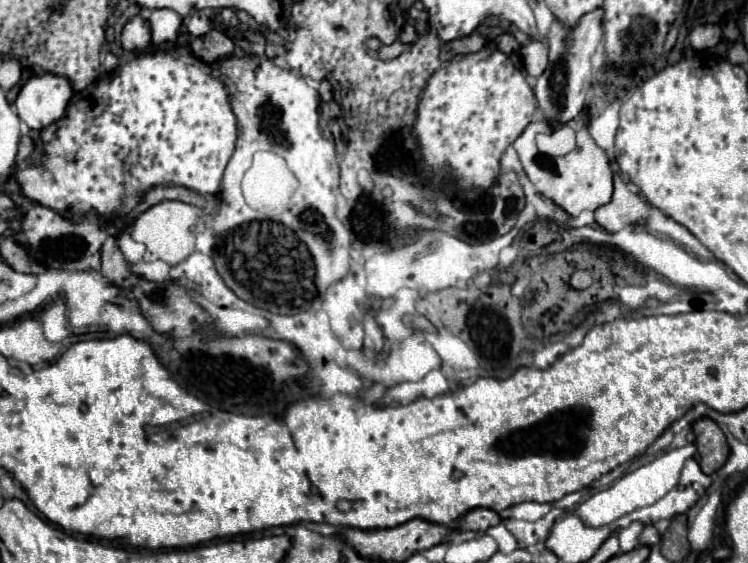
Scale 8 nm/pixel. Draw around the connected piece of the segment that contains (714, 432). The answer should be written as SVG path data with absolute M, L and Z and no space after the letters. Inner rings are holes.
M701 418L695 422L693 432L697 436L695 446L701 456L701 460L699 460L701 470L705 474L717 472L727 462L727 456L729 456L729 444L727 444L723 430L719 428L719 424L715 420Z

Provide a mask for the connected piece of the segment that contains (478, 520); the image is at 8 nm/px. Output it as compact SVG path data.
M475 508L469 514L465 514L465 518L459 522L457 530L475 530L475 532L485 532L489 526L499 524L501 518L495 510L489 508Z

